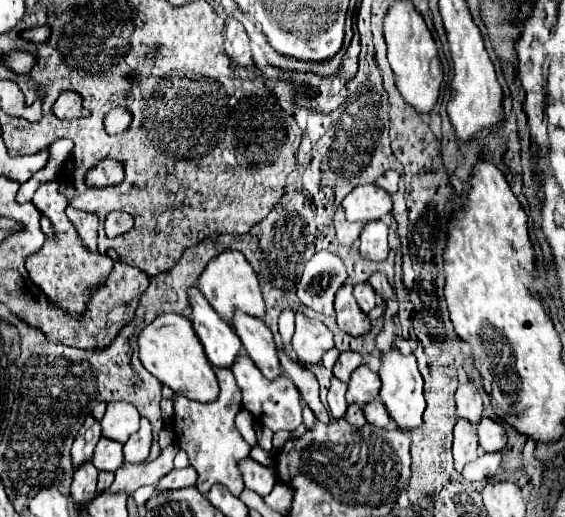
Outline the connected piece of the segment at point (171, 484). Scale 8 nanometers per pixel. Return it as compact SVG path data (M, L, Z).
M193 466L181 468L181 470L171 470L167 476L161 478L157 492L159 490L175 490L175 488L185 488L185 486L195 486L197 482L197 472L193 470Z

